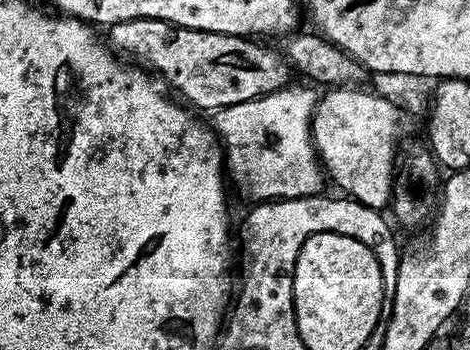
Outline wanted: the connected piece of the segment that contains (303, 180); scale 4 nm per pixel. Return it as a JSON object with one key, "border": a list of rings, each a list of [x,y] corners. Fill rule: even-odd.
{"border":[[[289,84],[283,90],[261,94],[254,100],[230,104],[215,111],[214,129],[220,139],[227,177],[231,185],[233,182],[242,193],[249,194],[253,203],[282,198],[311,198],[321,193],[320,185],[326,182],[326,175],[318,161],[316,148],[312,145],[309,118],[316,110],[318,94],[311,90],[311,85],[308,86]]]}

